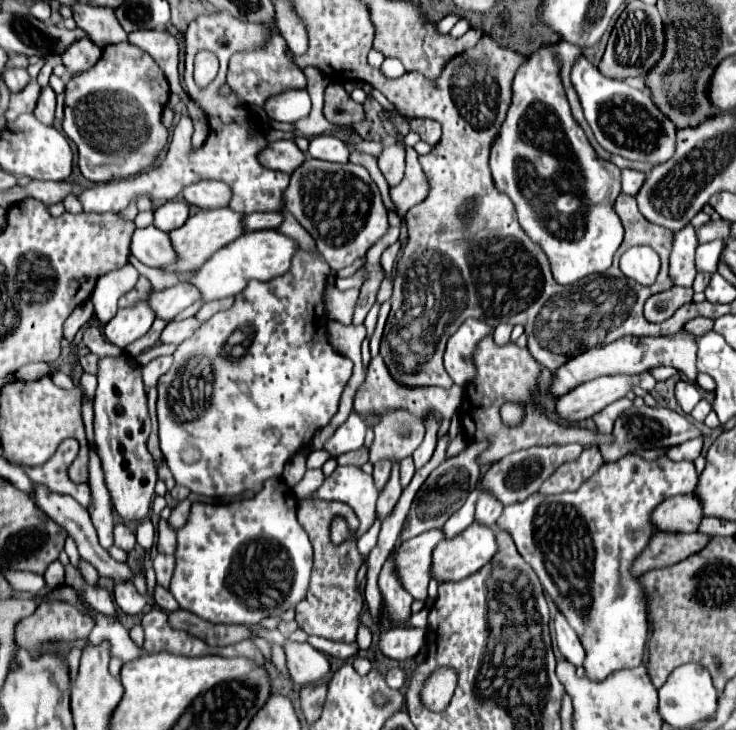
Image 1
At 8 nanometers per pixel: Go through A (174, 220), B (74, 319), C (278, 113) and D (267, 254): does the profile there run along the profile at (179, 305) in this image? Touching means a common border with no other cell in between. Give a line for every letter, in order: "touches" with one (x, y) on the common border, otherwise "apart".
A: apart
B: apart
C: apart
D: touches (197, 290)

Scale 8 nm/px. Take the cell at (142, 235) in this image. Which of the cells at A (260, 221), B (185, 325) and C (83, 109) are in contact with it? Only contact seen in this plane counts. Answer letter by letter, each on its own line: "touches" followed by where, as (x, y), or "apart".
A: apart
B: apart
C: apart

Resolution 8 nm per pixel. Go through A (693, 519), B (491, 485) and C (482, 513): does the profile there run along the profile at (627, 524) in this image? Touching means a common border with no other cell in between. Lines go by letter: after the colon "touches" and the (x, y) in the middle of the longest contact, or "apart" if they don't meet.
A: touches (661, 502)
B: touches (520, 500)
C: touches (498, 517)

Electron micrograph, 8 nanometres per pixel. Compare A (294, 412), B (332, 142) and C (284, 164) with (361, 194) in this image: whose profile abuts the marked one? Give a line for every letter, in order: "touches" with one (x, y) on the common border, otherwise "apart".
A: touches (324, 259)
B: touches (327, 160)
C: touches (299, 165)

